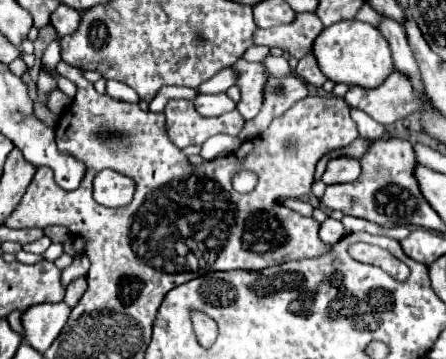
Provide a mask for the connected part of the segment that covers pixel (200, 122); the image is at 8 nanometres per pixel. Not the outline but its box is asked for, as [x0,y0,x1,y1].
[165,99,245,147]

